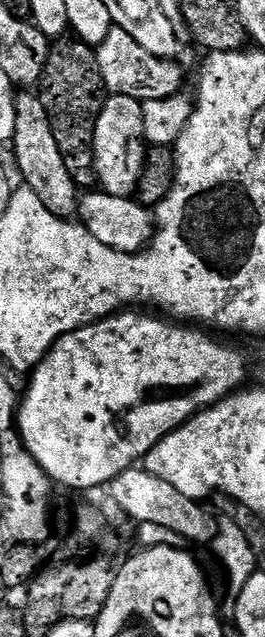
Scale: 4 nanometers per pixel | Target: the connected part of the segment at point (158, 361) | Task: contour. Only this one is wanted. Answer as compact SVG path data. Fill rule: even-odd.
M123 309L117 315L110 315L107 319L100 319L96 323L90 324L89 327L82 327L79 331L73 331L60 337L54 342L52 350L42 358L41 363L34 368L29 376L30 384L26 387L26 395L24 391L21 396L16 426L22 437L22 444L29 449L32 457L55 484L63 483L64 486L71 487L74 491L90 491L93 487L105 488L116 477L120 477L120 473L131 470L135 464L145 459L148 452L165 435L170 435L199 411L204 411L211 404L218 403L228 395L233 395L247 382L247 380L245 381L246 359L236 348L229 347L226 343L218 344L212 336L205 335L205 333L210 334L205 330L195 329L190 325L183 326L181 322L171 321L169 318L159 317L157 314L154 314L155 316L145 315L142 311L145 310Z

